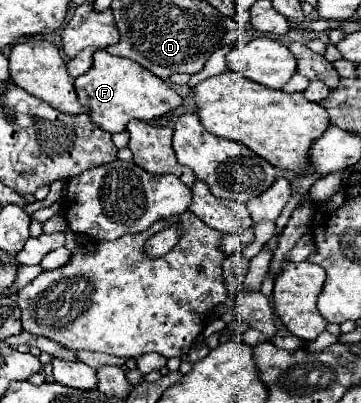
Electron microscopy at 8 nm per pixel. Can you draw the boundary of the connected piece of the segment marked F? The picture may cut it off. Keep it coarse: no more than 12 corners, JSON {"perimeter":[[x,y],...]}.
{"perimeter":[[94,52],[74,80],[92,122],[110,134],[182,104],[136,62]]}

